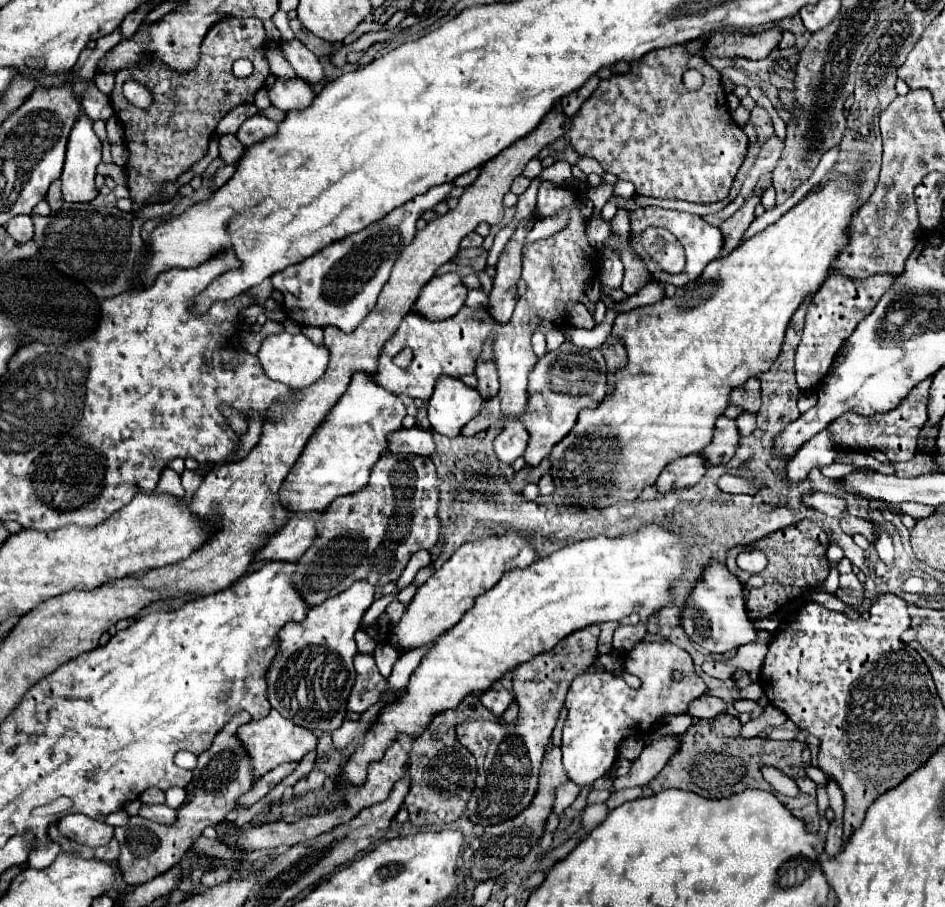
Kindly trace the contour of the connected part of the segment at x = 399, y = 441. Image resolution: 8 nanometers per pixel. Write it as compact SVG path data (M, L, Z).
M421 428L397 430L387 436L387 450L393 454L431 456L435 450L435 440L429 430L421 430Z

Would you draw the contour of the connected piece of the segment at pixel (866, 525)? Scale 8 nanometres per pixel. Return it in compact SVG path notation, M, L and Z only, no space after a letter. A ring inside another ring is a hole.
M845 516L841 520L841 530L847 534L865 534L867 540L873 540L873 522L865 518L855 518L855 516Z

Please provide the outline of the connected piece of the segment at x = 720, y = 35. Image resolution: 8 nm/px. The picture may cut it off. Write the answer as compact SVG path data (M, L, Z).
M779 26L769 28L761 34L749 34L749 36L739 32L715 32L711 38L707 38L705 46L715 56L727 56L727 58L743 56L749 60L761 60L761 58L767 58L771 50L777 48L781 34L783 32Z

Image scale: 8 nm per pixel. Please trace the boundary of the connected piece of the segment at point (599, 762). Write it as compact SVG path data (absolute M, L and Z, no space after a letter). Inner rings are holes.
M639 642L625 656L625 670L635 674L641 680L639 690L629 688L623 682L623 678L617 678L611 672L587 672L583 676L577 676L573 680L571 688L569 688L569 694L567 694L567 700L565 700L569 714L567 714L567 720L565 720L565 726L563 726L561 750L563 750L563 766L569 774L569 778L579 786L589 786L597 778L601 778L601 776L605 776L613 770L613 764L615 764L615 758L617 758L617 746L619 746L621 740L649 732L667 714L683 714L691 700L695 700L695 698L699 698L707 692L705 682L695 672L695 666L693 666L689 652L685 652L683 648L679 648L671 642L649 642L649 644ZM675 670L683 672L683 678L679 682L673 680Z

